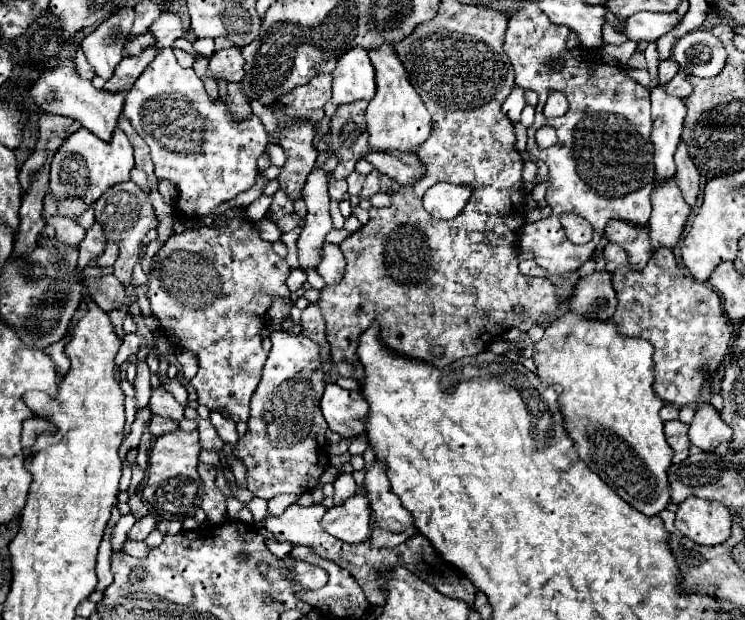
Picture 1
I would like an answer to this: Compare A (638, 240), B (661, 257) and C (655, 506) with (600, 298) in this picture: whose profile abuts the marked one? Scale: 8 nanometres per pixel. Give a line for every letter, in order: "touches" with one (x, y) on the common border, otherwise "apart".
A: apart
B: touches (613, 290)
C: touches (588, 317)

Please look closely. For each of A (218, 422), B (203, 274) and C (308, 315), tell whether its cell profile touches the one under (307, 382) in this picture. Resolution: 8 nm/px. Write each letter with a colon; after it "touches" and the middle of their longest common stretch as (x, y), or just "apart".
A: touches (235, 447)
B: touches (256, 387)
C: touches (319, 348)

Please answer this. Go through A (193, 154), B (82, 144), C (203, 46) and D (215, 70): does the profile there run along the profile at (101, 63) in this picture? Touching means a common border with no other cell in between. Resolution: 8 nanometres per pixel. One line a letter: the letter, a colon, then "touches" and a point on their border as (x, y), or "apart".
A: apart
B: apart
C: apart
D: apart

